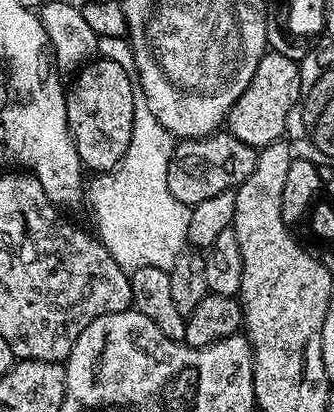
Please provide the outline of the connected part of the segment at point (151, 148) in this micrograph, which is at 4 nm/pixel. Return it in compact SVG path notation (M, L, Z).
M142 95L136 96L133 111L133 135L129 139L129 151L108 173L95 173L86 186L85 193L91 197L91 205L95 208L95 217L99 220L97 236L103 245L117 259L117 267L121 267L128 275L141 267L157 267L170 270L173 263L188 248L189 215L191 206L173 199L173 191L169 191L169 159L173 155L177 141L171 132L161 123L157 123L157 115L149 111L149 103Z

